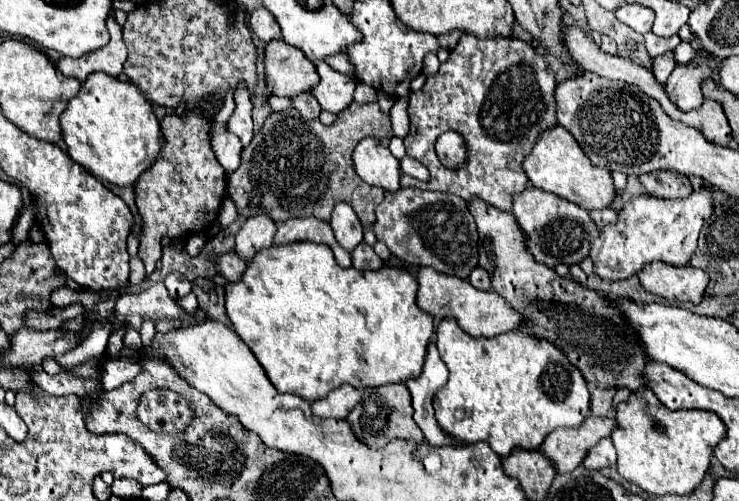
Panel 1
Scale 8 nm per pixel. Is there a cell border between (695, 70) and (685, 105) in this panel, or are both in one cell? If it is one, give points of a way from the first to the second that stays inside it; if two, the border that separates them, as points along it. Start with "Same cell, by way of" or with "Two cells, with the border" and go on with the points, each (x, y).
Same cell, by way of (688, 88)

